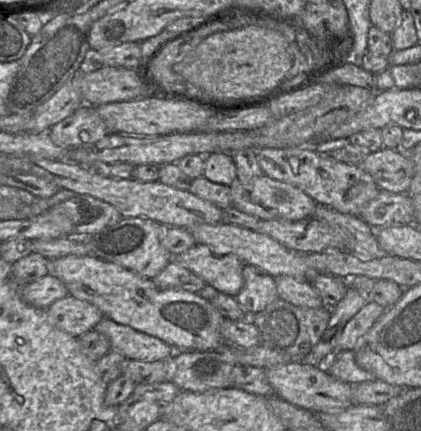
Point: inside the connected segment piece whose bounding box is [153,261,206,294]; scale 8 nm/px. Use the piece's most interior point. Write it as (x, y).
(173, 276)

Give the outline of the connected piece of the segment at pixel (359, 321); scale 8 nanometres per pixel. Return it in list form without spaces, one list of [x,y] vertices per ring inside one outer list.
[[[367,301],[361,310],[345,325],[336,342],[336,352],[353,351],[361,337],[385,313],[387,309],[373,301]]]

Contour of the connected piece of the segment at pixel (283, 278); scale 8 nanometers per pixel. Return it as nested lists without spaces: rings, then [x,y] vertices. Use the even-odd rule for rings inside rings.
[[[281,275],[274,278],[278,298],[295,306],[320,308],[323,305],[321,298],[311,283],[288,275]]]

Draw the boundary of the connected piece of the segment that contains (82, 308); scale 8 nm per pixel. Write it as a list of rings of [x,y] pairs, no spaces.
[[[70,295],[52,303],[45,313],[56,328],[77,339],[105,317],[97,307]]]

